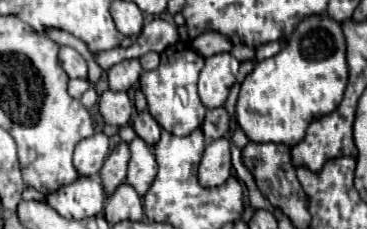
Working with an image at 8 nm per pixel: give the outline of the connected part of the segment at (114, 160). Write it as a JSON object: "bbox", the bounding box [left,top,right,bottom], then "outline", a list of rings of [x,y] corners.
{"bbox":[99,141,129,193],"outline":[[[121,141],[109,153],[109,157],[105,159],[105,163],[101,167],[101,173],[99,173],[101,183],[103,183],[107,193],[113,193],[113,189],[125,181],[127,163],[129,163],[129,145],[125,141]]]}

